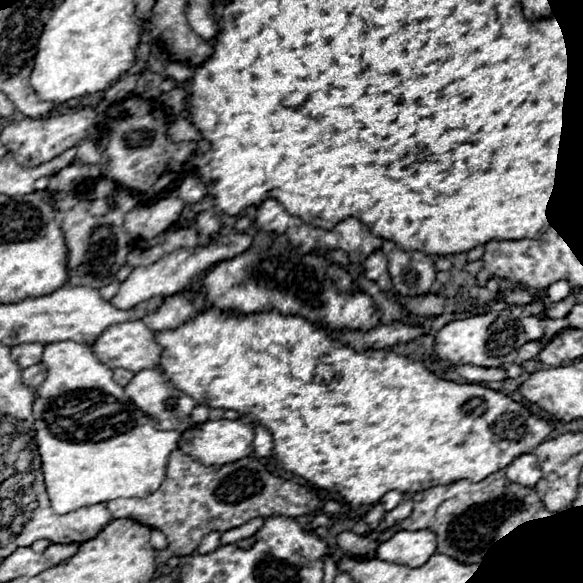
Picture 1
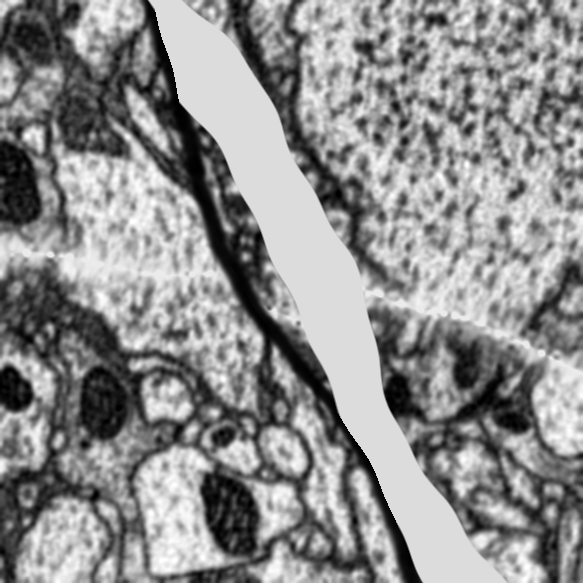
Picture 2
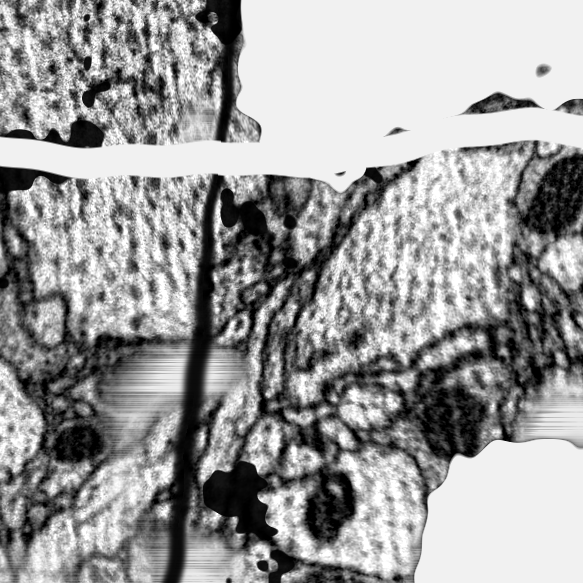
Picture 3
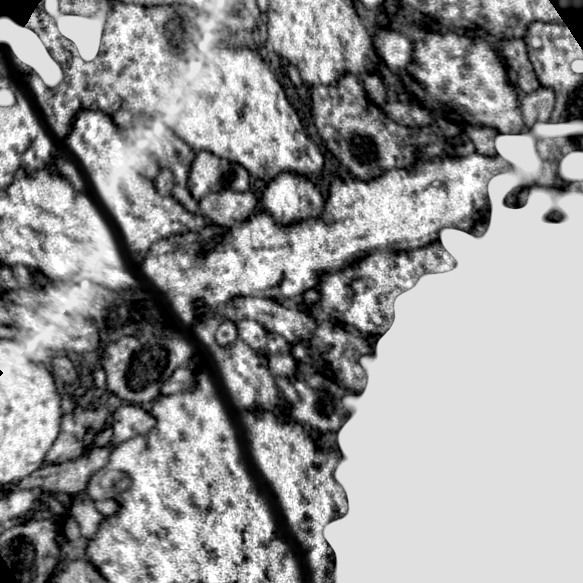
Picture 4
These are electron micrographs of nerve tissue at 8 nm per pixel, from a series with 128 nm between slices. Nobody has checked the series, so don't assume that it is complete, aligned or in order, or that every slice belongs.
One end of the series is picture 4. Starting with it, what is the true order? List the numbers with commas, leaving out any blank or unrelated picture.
4, 3, 2, 1

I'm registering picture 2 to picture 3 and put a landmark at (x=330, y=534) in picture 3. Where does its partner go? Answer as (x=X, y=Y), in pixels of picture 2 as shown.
(x=228, y=528)

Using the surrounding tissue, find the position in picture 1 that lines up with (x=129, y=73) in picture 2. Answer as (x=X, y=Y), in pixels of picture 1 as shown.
(x=563, y=365)

